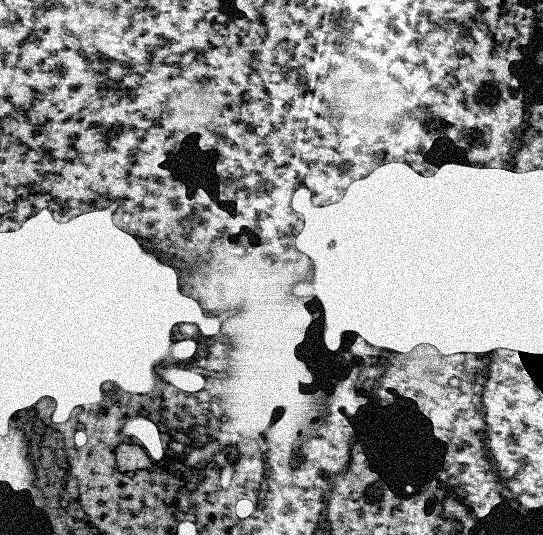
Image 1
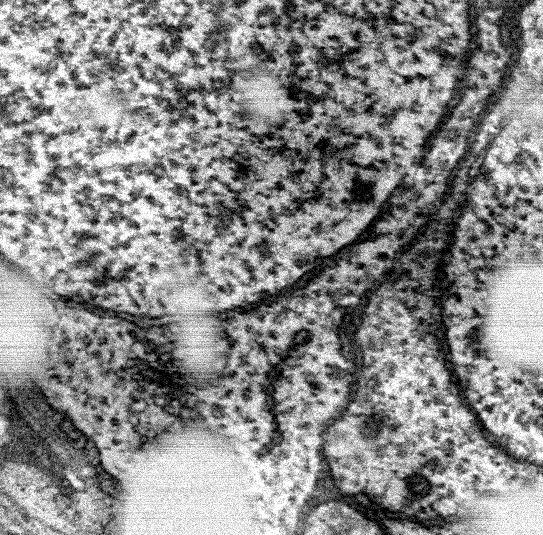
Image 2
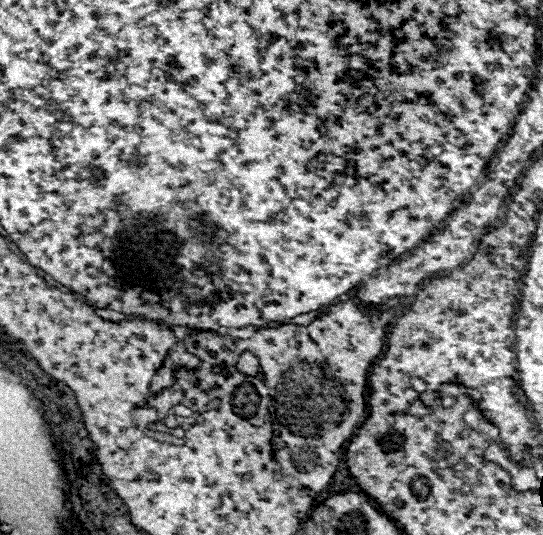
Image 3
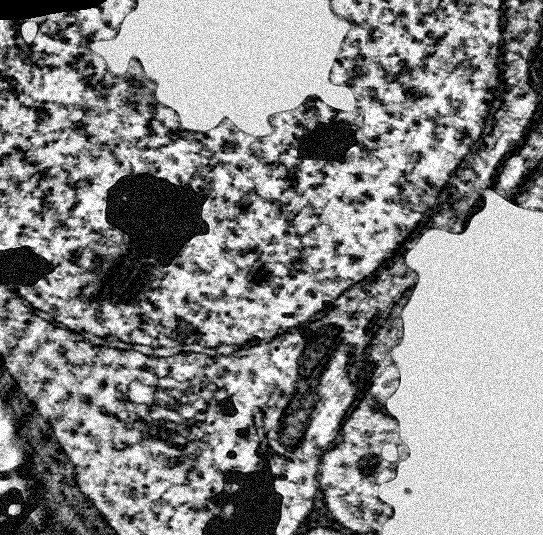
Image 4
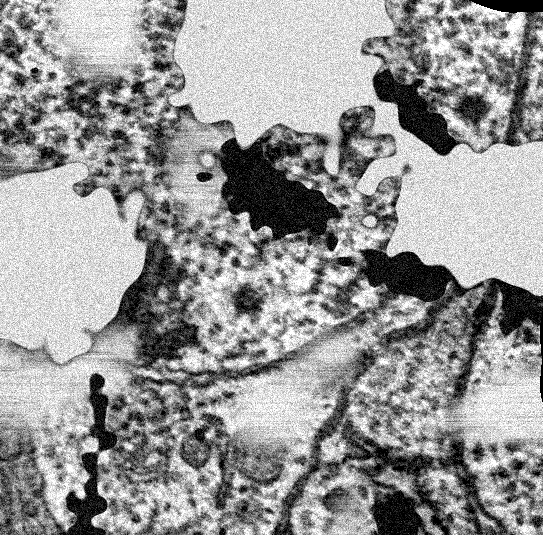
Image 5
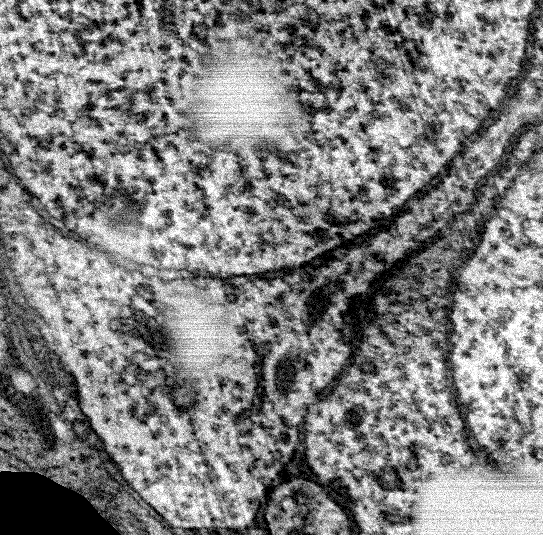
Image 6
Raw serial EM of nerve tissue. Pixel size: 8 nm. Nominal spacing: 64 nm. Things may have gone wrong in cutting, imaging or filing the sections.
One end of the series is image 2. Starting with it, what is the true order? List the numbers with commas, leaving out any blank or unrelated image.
2, 6, 4, 1, 5, 3

